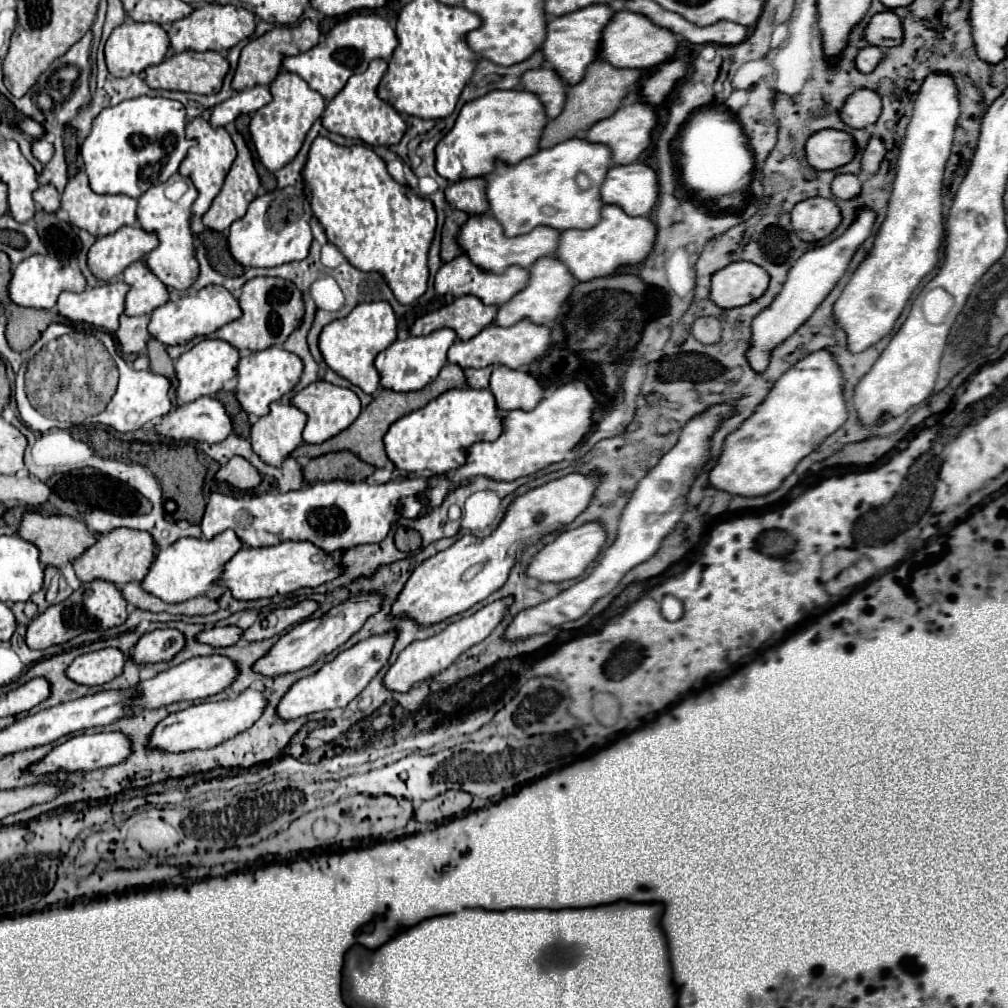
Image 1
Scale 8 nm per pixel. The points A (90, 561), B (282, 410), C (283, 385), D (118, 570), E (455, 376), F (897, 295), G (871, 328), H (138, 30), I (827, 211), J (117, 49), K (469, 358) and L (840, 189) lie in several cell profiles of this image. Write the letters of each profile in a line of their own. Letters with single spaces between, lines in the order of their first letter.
A D
B
C
E
F G
H J
I
K
L

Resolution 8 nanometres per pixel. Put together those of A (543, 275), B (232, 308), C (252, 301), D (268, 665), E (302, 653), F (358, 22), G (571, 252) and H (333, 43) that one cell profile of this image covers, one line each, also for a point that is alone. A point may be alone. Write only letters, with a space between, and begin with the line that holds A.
A
B
C
D E
F H
G

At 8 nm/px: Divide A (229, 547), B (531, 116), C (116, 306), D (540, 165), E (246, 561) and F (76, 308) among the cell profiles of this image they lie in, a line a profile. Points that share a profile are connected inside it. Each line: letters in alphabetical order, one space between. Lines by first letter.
A
B
C F
D
E

